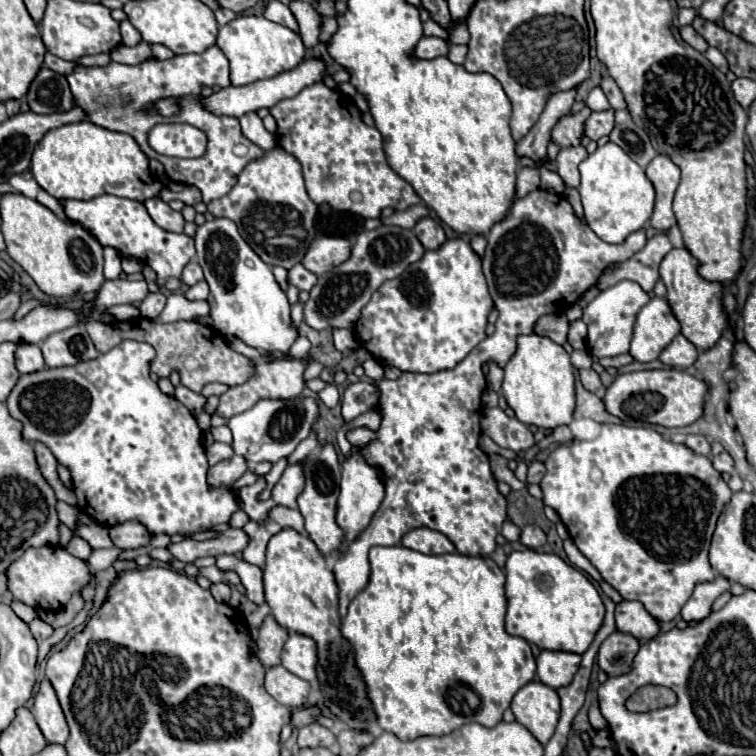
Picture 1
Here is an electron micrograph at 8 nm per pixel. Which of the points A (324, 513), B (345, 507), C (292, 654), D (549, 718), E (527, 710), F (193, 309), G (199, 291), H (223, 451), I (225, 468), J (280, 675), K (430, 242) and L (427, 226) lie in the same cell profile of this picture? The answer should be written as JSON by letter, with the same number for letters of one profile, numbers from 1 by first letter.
{"A":1,"B":2,"C":3,"D":4,"E":4,"F":5,"G":6,"H":7,"I":8,"J":9,"K":10,"L":10}

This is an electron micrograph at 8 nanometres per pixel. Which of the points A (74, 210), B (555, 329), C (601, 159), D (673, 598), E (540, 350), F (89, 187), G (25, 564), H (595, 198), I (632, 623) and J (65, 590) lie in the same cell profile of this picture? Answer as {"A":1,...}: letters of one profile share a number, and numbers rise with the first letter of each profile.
{"A":1,"B":2,"C":3,"D":4,"E":5,"F":6,"G":7,"H":3,"I":8,"J":7}

